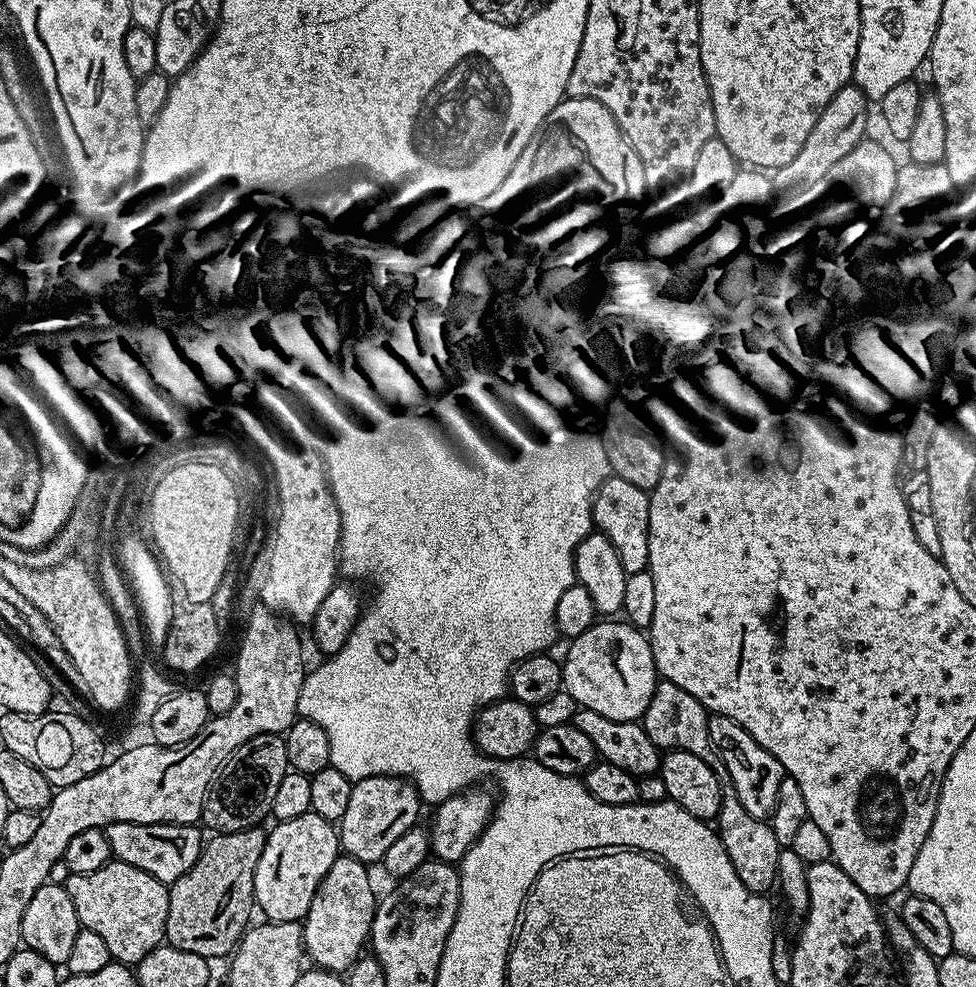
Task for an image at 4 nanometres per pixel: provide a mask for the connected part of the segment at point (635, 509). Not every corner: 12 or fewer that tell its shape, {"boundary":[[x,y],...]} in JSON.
{"boundary":[[615,474],[592,499],[592,523],[625,573],[648,567],[649,493]]}

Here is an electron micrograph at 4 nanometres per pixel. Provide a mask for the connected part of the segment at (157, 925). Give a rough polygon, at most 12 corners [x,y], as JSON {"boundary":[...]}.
{"boundary":[[113,858],[66,887],[135,966],[165,943],[169,885]]}

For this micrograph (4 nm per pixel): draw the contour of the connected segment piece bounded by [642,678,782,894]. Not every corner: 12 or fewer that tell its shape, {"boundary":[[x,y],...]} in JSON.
{"boundary":[[660,678],[642,723],[656,748],[718,774],[718,831],[742,886],[768,894],[782,846],[738,802],[708,733],[708,709]]}

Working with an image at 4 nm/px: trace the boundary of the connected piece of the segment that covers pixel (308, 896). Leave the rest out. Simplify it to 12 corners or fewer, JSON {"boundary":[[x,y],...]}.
{"boundary":[[281,820],[258,858],[254,904],[300,922],[341,851],[333,821]]}

